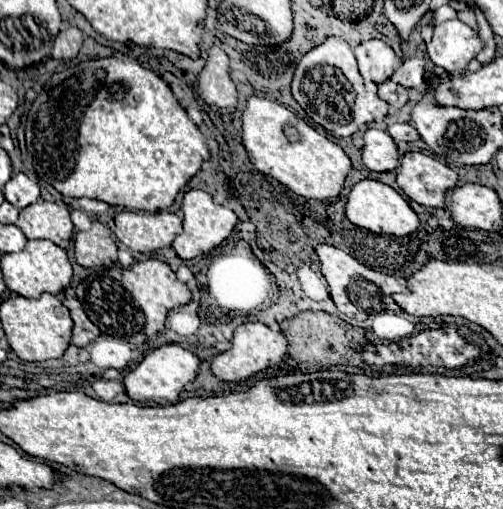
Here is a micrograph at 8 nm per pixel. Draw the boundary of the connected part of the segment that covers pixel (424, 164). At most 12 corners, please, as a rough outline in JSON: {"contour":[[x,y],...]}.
{"contour":[[405,153],[397,185],[419,205],[443,207],[457,173]]}

